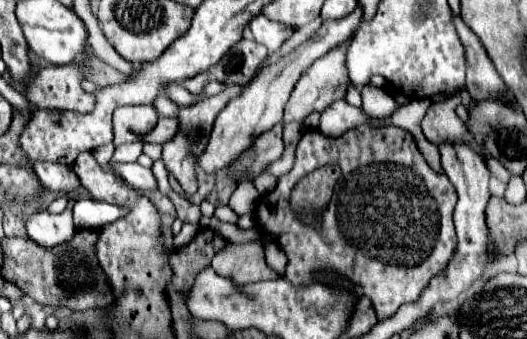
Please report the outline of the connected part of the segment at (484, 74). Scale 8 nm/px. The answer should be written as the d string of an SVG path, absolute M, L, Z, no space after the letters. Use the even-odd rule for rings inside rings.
M453 16L455 30L459 34L461 44L465 46L465 56L467 56L467 92L473 98L487 100L503 92L503 80L499 78L493 62L487 58L487 52L483 50L483 44L479 38L461 22L459 16Z

